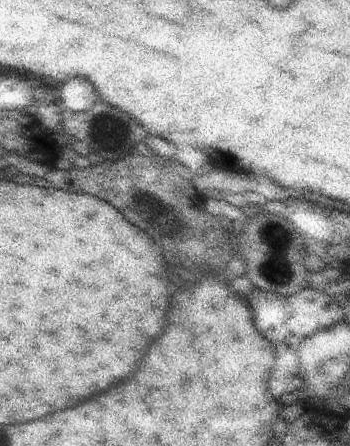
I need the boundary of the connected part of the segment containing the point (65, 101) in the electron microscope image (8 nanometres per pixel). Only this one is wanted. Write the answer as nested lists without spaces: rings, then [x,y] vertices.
[[[82,77],[70,79],[58,89],[59,105],[72,112],[89,111],[99,101],[94,85]]]

